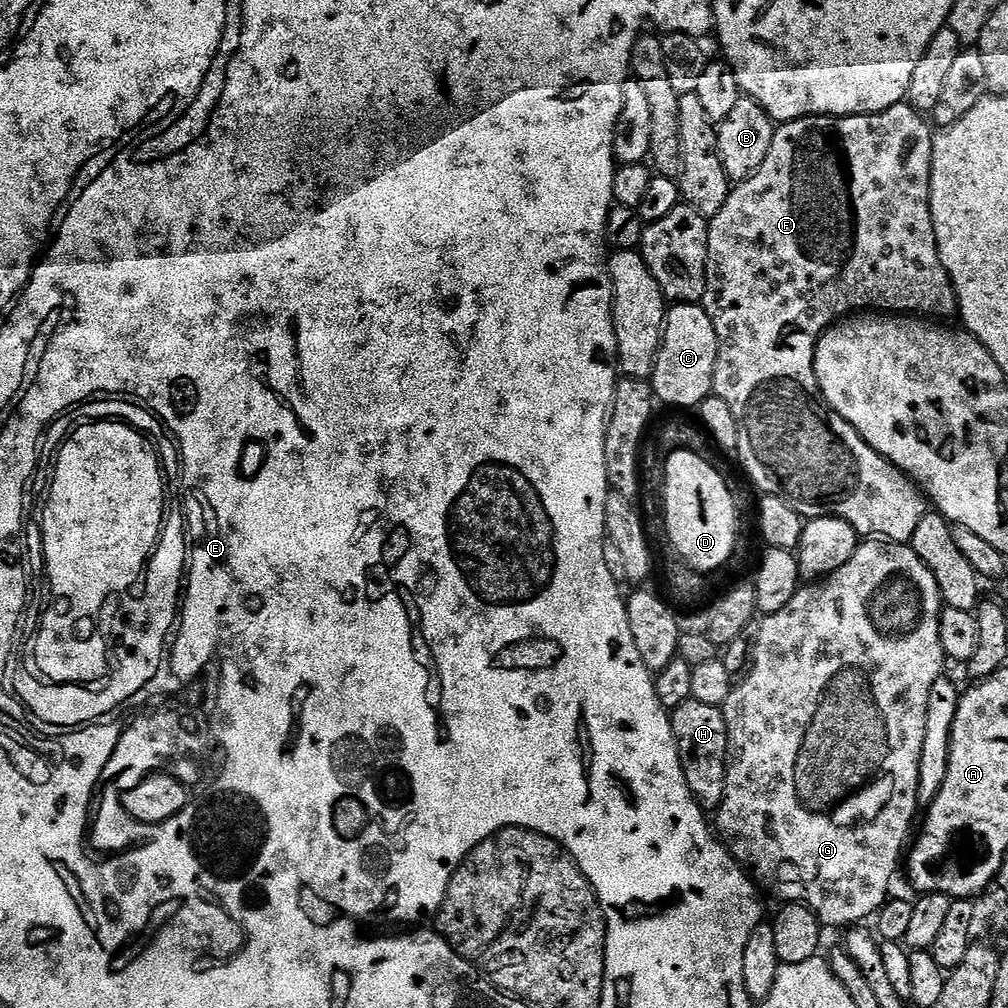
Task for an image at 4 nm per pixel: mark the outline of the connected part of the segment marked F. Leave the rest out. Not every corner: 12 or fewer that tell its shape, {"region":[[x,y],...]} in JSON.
{"region":[[781,123],[708,220],[712,391],[761,493],[908,544],[828,405],[849,314],[957,315],[934,128]]}

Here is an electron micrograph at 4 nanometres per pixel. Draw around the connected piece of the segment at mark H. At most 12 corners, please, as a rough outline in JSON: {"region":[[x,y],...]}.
{"region":[[687,700],[672,729],[692,797],[705,810],[726,794],[723,707]]}

